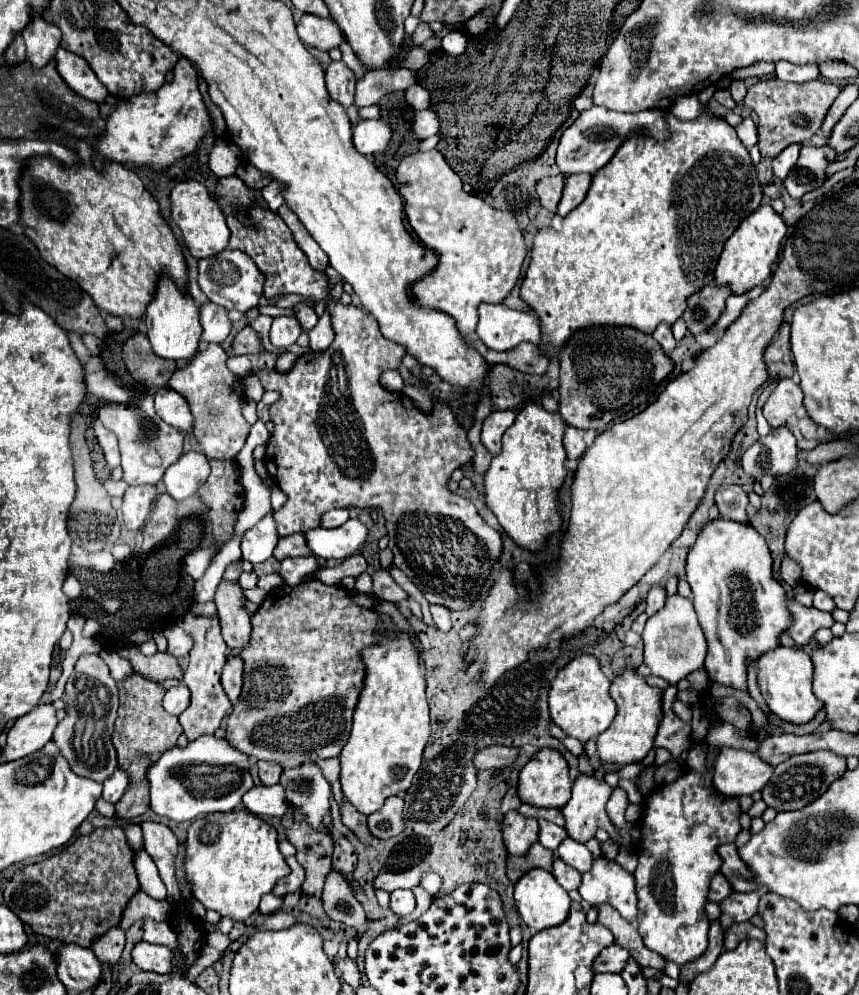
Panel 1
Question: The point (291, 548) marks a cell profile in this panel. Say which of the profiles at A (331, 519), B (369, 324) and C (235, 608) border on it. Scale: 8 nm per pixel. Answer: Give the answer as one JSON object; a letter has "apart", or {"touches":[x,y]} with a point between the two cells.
{"A":"apart","B":{"touches":[292,533]},"C":"apart"}

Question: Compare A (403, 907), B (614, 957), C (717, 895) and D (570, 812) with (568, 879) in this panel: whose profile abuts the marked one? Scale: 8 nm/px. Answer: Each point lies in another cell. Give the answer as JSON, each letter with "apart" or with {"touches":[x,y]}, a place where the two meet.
{"A":"apart","B":"apart","C":"apart","D":"apart"}

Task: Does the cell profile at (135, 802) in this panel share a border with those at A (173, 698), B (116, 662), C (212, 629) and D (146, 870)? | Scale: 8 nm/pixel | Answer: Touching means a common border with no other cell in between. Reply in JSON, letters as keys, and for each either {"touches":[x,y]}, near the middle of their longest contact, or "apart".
{"A":{"touches":[165,709]},"B":{"touches":[125,677]},"C":{"touches":[180,724]},"D":"apart"}

